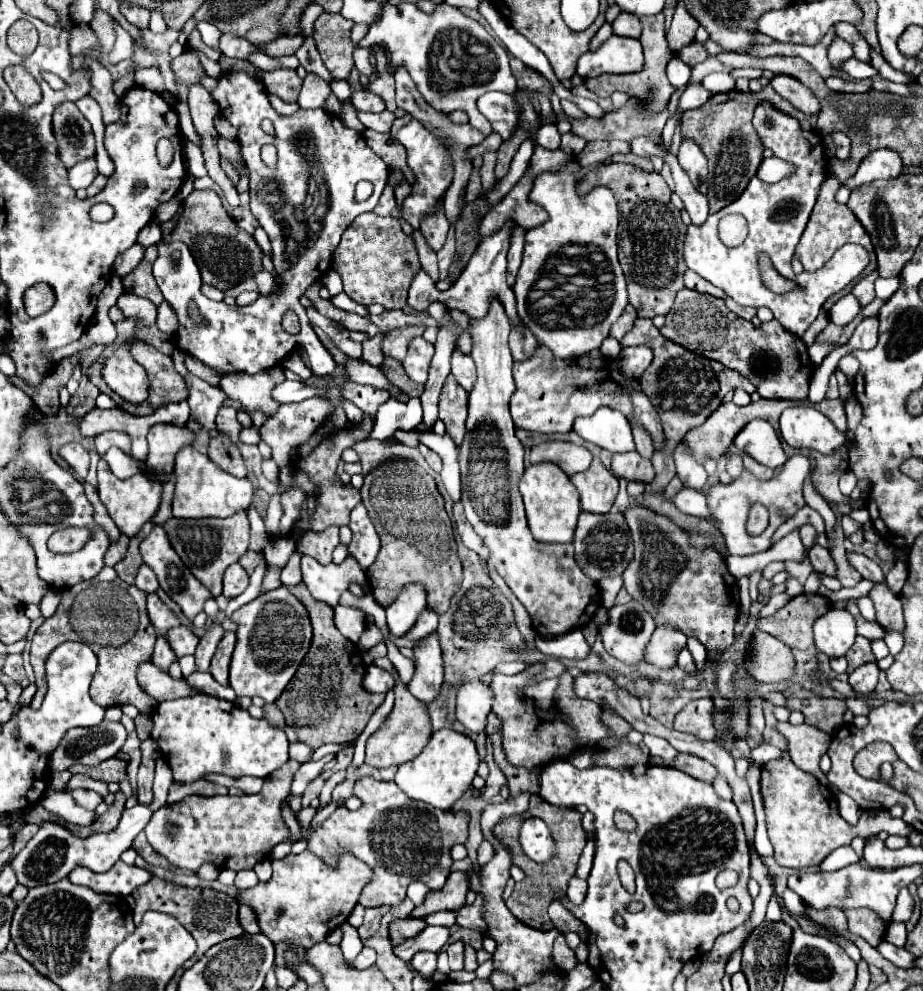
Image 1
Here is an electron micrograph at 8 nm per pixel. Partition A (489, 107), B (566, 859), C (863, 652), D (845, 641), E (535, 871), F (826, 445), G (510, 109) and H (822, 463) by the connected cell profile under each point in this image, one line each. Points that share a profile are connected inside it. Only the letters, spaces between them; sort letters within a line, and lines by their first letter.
A G
B E
C
D
F
H

